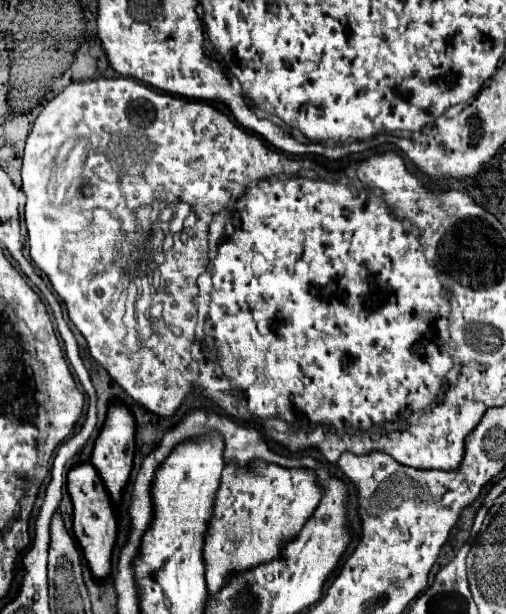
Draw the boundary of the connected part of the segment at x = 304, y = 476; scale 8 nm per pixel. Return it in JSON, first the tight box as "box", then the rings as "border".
{"box":[204,460,324,598],"border":[[[230,460],[220,478],[220,486],[214,496],[212,518],[208,520],[208,528],[204,534],[204,564],[206,564],[206,588],[208,596],[216,598],[216,594],[236,576],[248,572],[260,564],[278,560],[288,542],[292,542],[302,526],[310,520],[314,510],[318,508],[324,496],[324,488],[316,478],[316,470],[312,468],[286,468],[280,464],[272,464],[266,460],[250,460],[246,466],[240,466],[236,460]]]}

